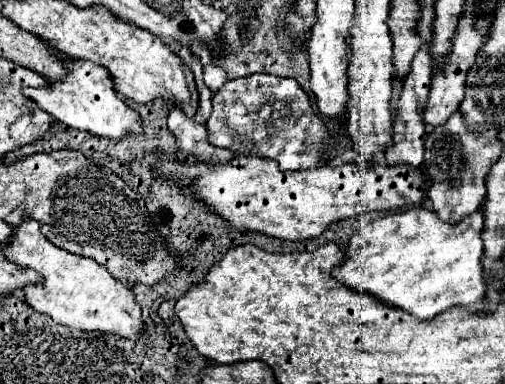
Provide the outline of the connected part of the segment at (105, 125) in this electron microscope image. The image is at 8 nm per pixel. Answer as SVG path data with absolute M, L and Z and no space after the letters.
M68 57L62 63L66 69L66 75L62 79L46 81L48 83L46 89L24 87L22 93L30 97L40 109L50 113L56 121L66 123L80 131L88 131L116 141L122 139L126 133L138 133L138 129L142 129L140 117L122 99L116 97L112 79L104 67L90 61L78 61Z

